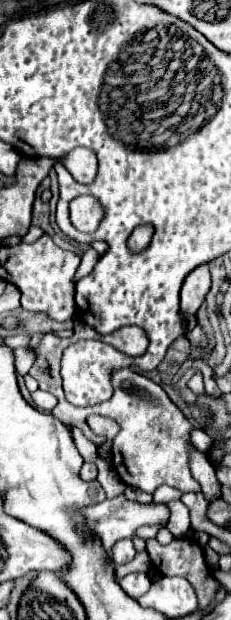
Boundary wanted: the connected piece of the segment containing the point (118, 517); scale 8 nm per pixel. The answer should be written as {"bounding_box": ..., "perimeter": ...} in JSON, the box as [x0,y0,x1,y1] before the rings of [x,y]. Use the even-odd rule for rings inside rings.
{"bounding_box":[72,495,170,561],"perimeter":[[[120,495],[118,499],[104,499],[100,503],[94,503],[94,505],[88,505],[88,507],[72,507],[72,519],[74,517],[80,517],[82,521],[72,521],[78,535],[92,535],[96,539],[100,539],[102,543],[102,549],[106,551],[108,559],[112,561],[112,545],[120,539],[130,539],[134,537],[136,529],[142,527],[142,525],[150,525],[150,523],[168,523],[168,517],[170,517],[170,511],[166,505],[160,505],[160,503],[150,503],[150,505],[140,505],[136,501],[128,501],[124,495]]]}

